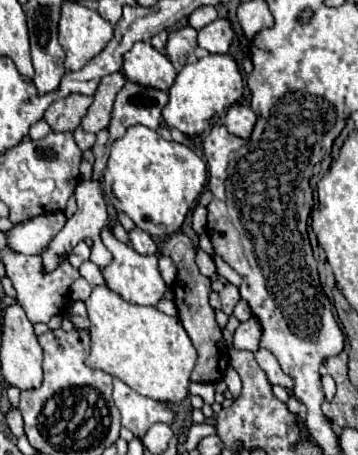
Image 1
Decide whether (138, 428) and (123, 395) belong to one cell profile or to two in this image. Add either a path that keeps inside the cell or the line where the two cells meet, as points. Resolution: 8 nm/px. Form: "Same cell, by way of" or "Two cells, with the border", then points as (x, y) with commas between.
Same cell, by way of (136, 410)

